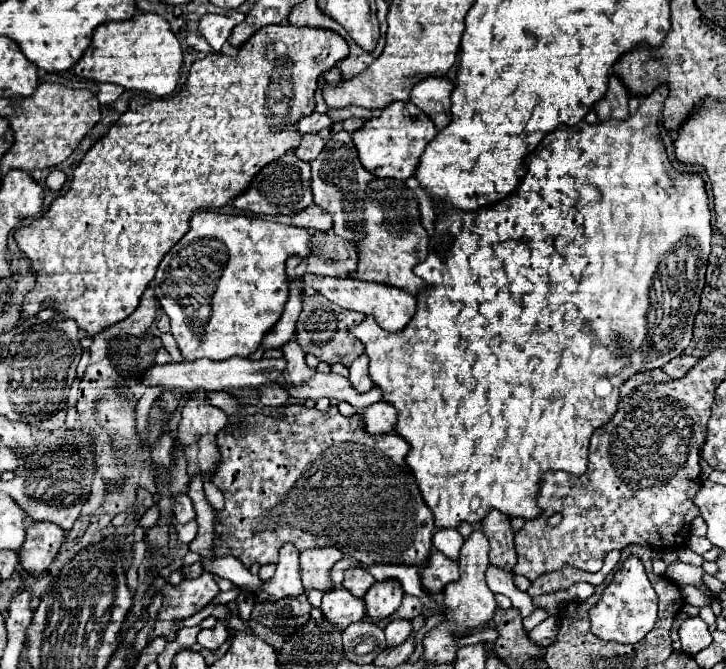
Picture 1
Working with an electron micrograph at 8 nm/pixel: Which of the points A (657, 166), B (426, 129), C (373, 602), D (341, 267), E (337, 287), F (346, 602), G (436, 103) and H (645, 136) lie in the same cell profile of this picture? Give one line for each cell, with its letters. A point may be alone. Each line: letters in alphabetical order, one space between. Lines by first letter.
A H
B
C
D
E
F
G

